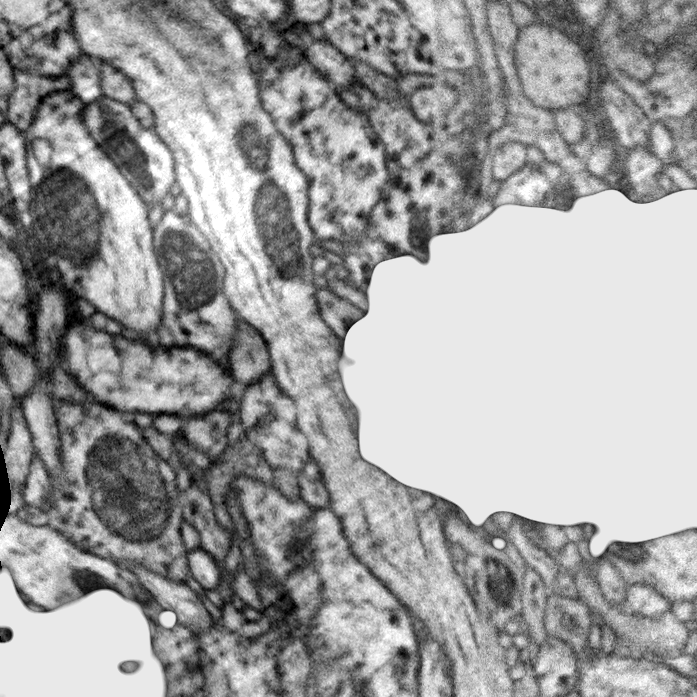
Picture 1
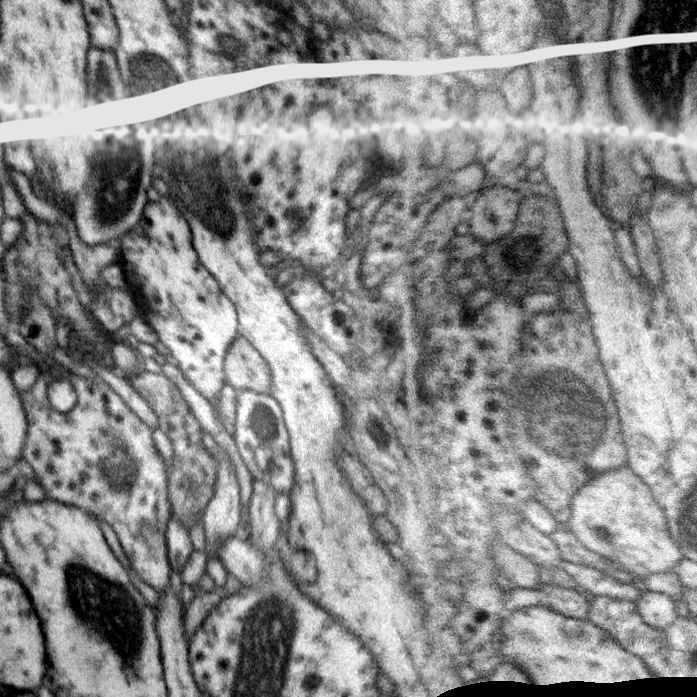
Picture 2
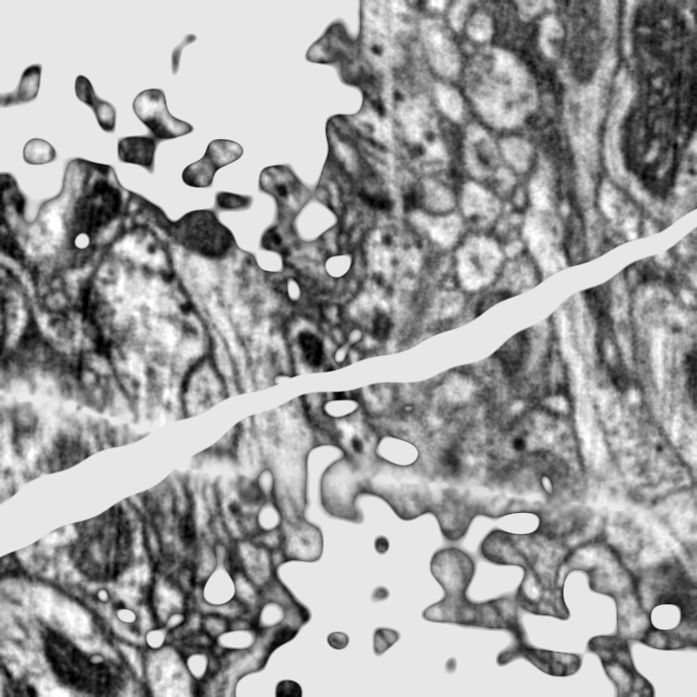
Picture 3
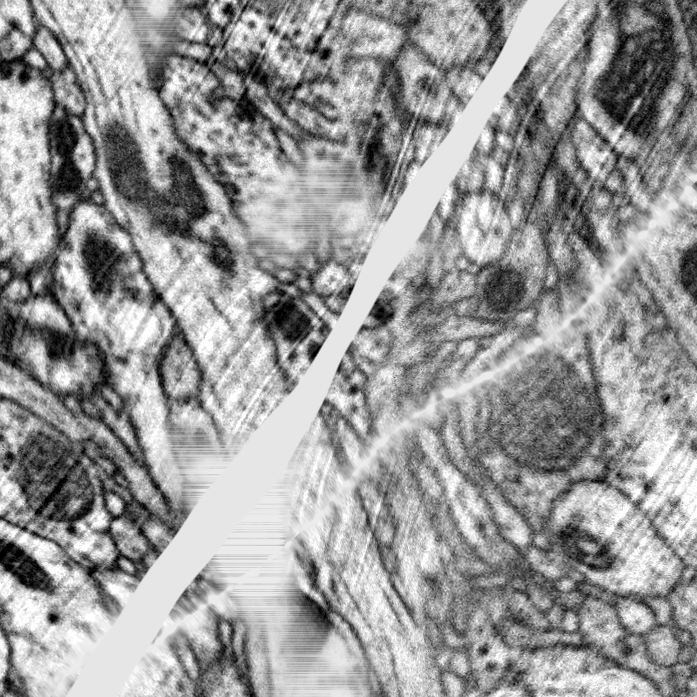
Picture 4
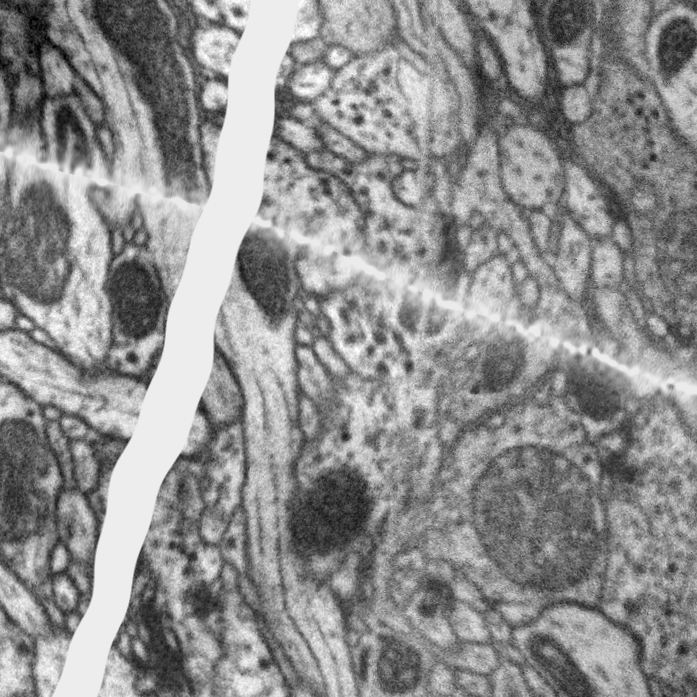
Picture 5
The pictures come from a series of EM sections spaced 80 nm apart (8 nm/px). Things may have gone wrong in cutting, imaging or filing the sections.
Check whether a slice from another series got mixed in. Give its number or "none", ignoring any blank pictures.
none

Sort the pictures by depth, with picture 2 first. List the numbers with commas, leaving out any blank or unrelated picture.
2, 3, 4, 1, 5

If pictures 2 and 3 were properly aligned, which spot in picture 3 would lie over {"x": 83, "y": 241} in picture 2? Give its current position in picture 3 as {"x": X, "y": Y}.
{"x": 45, "y": 273}

